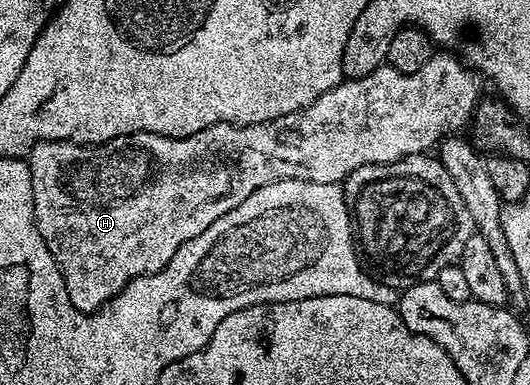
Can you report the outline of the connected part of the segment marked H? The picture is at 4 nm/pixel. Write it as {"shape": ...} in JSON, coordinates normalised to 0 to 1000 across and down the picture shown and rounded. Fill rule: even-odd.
{"shape":[[[821,138],[809,151],[806,169],[783,179],[783,190],[753,190],[738,171],[721,169],[706,174],[694,195],[675,205],[653,203],[638,226],[628,226],[617,242],[609,242],[609,252],[602,252],[587,273],[579,273],[557,294],[542,294],[534,304],[519,304],[502,319],[475,319],[464,330],[451,330],[445,319],[415,319],[413,325],[398,325],[375,345],[360,345],[343,361],[285,345],[283,340],[264,340],[211,361],[200,371],[134,371],[126,361],[81,366],[60,382],[51,405],[55,447],[58,449],[58,491],[62,494],[62,551],[66,553],[70,592],[89,636],[89,647],[96,647],[96,668],[104,668],[104,678],[119,709],[119,730],[126,740],[134,792],[142,792],[142,803],[151,808],[174,813],[185,808],[198,787],[208,787],[249,725],[306,704],[315,688],[315,678],[323,678],[323,668],[330,668],[330,657],[338,657],[338,636],[375,616],[375,605],[383,605],[383,595],[391,595],[391,584],[406,584],[406,574],[413,574],[413,564],[421,564],[421,553],[436,553],[436,543],[443,543],[453,527],[466,522],[466,512],[474,512],[474,501],[481,501],[481,491],[496,491],[496,481],[511,481],[519,470],[549,470],[551,465],[587,470],[589,475],[642,478],[657,465],[660,449],[679,434],[743,423],[755,413],[766,413],[770,403],[791,403],[823,384],[834,356],[849,348],[849,343],[868,343],[872,338],[868,330],[877,317],[883,322],[894,306],[892,286],[898,283],[900,255],[908,247],[908,226],[900,213],[904,213],[902,197],[860,140]]]}

